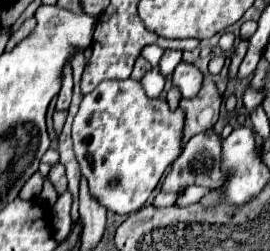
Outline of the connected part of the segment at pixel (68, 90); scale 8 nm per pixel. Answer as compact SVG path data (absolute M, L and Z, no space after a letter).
M66 63L62 67L62 87L58 93L58 101L56 101L56 109L68 109L72 99L72 65Z

